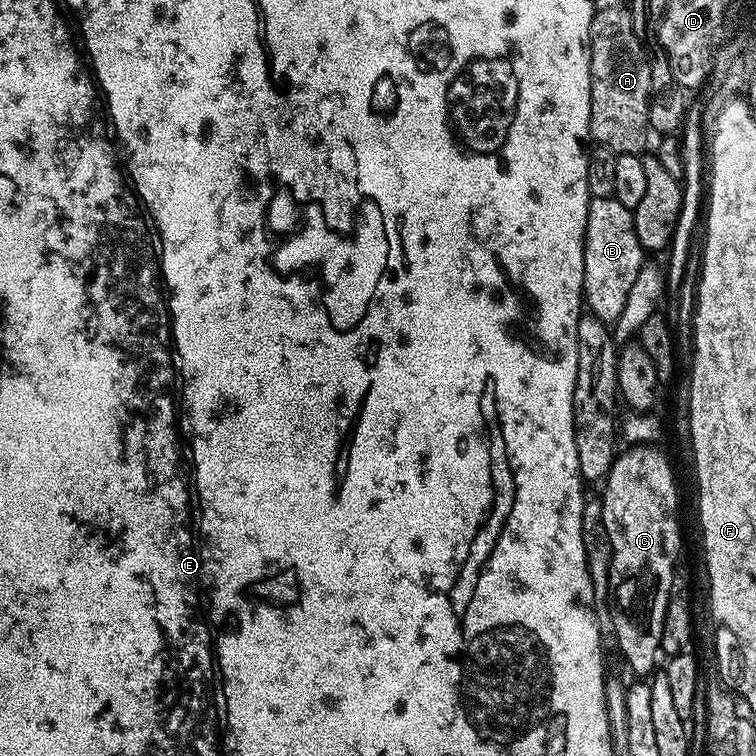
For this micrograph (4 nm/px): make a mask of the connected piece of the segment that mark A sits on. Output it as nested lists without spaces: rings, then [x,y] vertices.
[[[627,7],[604,8],[592,17],[592,31],[590,33],[590,94],[592,95],[592,109],[588,130],[591,139],[597,145],[608,147],[617,154],[640,154],[645,151],[644,143],[650,137],[648,126],[648,107],[652,97],[652,66],[649,53],[644,53],[645,41],[634,30],[632,13]]]

